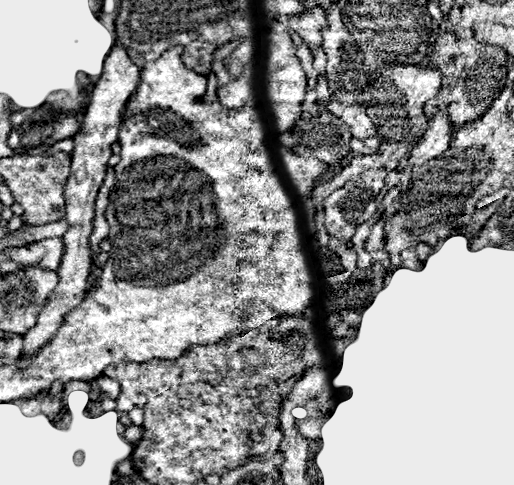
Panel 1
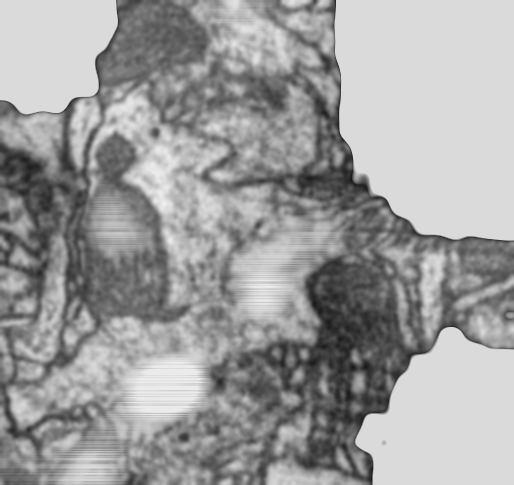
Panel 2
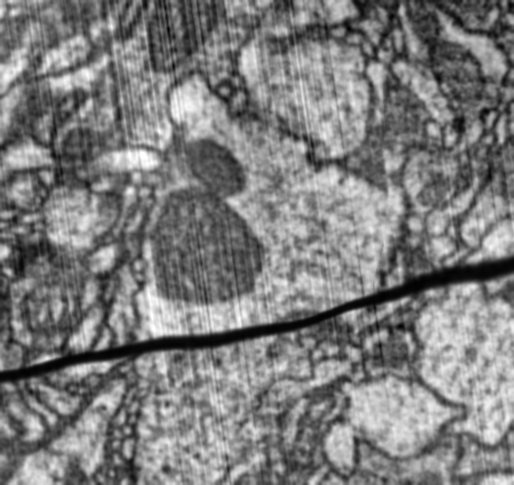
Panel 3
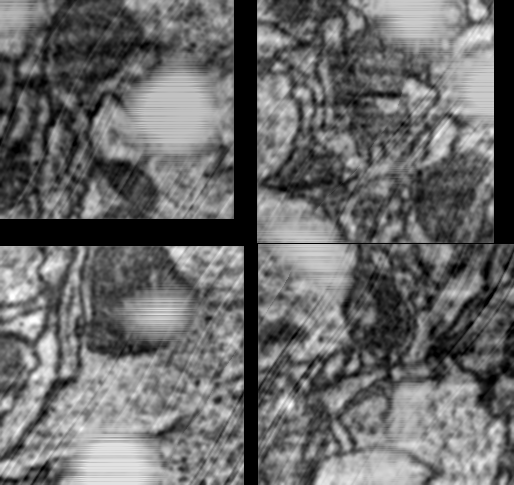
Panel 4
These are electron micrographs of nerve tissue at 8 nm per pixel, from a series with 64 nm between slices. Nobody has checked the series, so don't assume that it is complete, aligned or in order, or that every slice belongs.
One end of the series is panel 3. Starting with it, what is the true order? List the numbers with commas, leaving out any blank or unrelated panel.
3, 4, 1, 2

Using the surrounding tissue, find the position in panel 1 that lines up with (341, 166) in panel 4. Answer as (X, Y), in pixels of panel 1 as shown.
(352, 132)

